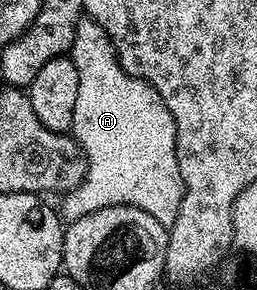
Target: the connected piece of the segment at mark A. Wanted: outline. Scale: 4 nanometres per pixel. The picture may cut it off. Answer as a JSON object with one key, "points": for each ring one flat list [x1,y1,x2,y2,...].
{"points":[[81,16,70,56,74,67,78,67,78,103,74,103,74,123,70,133,84,148,88,170,83,183,63,198,65,201,62,207,60,206,63,220,71,223,111,205,137,205,140,210,146,211,164,226,171,226,177,217,183,193,181,169,177,159,176,121,172,112,164,105,160,92,154,86,141,77,130,76,120,66,115,45,94,18]]}

